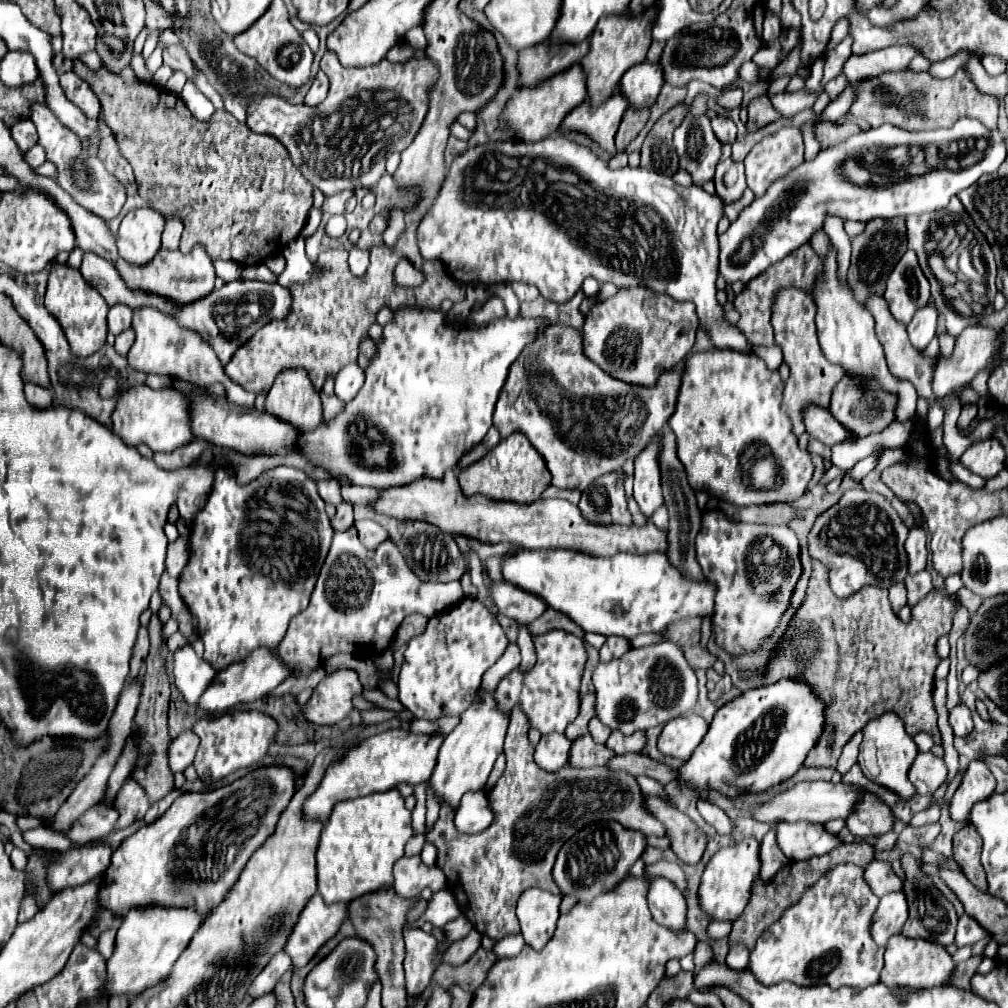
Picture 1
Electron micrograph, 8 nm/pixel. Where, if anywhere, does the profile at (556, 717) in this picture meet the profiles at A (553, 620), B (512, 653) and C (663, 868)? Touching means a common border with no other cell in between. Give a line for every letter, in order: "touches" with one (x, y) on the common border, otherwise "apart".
A: touches (559, 629)
B: touches (503, 677)
C: apart

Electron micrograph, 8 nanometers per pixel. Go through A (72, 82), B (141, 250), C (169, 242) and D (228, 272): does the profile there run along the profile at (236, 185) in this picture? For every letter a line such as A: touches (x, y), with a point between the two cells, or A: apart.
A: touches (89, 87)
B: touches (154, 209)
C: touches (182, 224)
D: touches (229, 260)

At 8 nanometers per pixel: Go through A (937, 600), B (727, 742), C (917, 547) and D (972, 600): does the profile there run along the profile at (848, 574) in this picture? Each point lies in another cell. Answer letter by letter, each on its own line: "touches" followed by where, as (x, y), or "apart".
A: touches (850, 595)
B: apart
C: touches (906, 552)
D: apart

